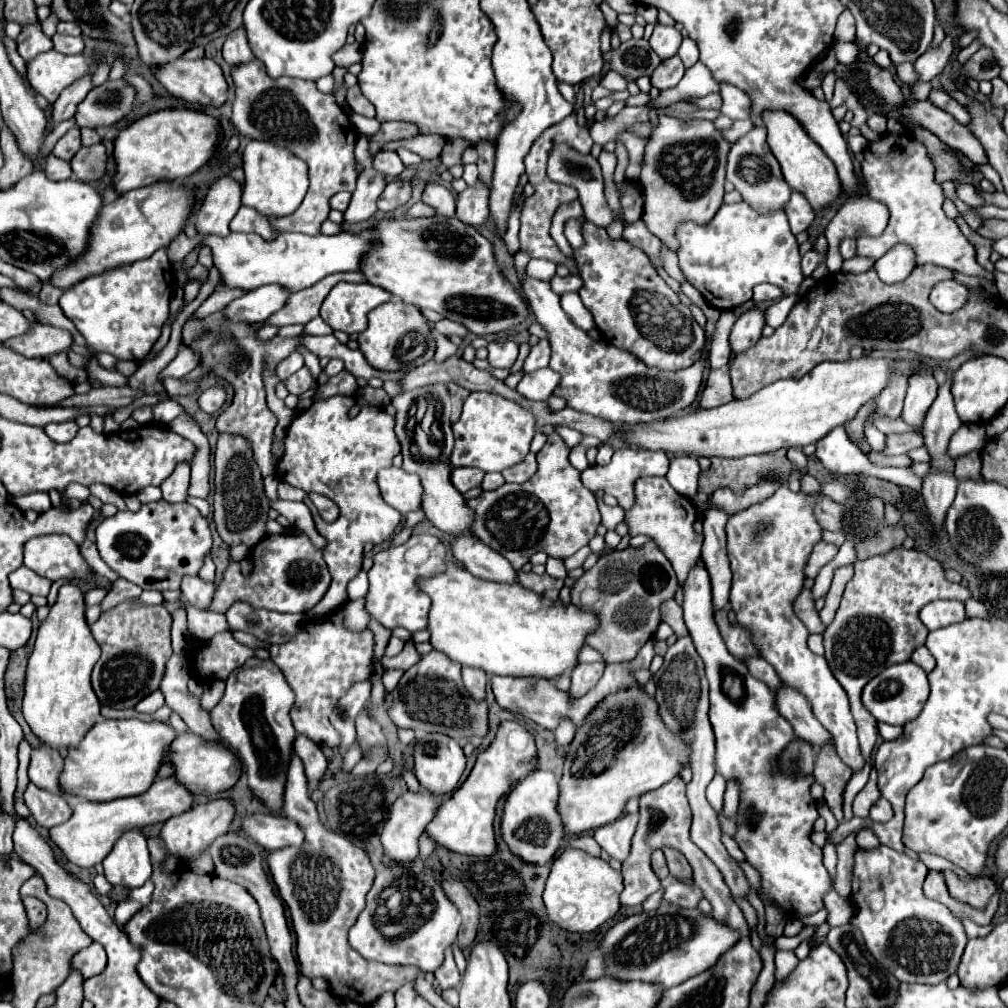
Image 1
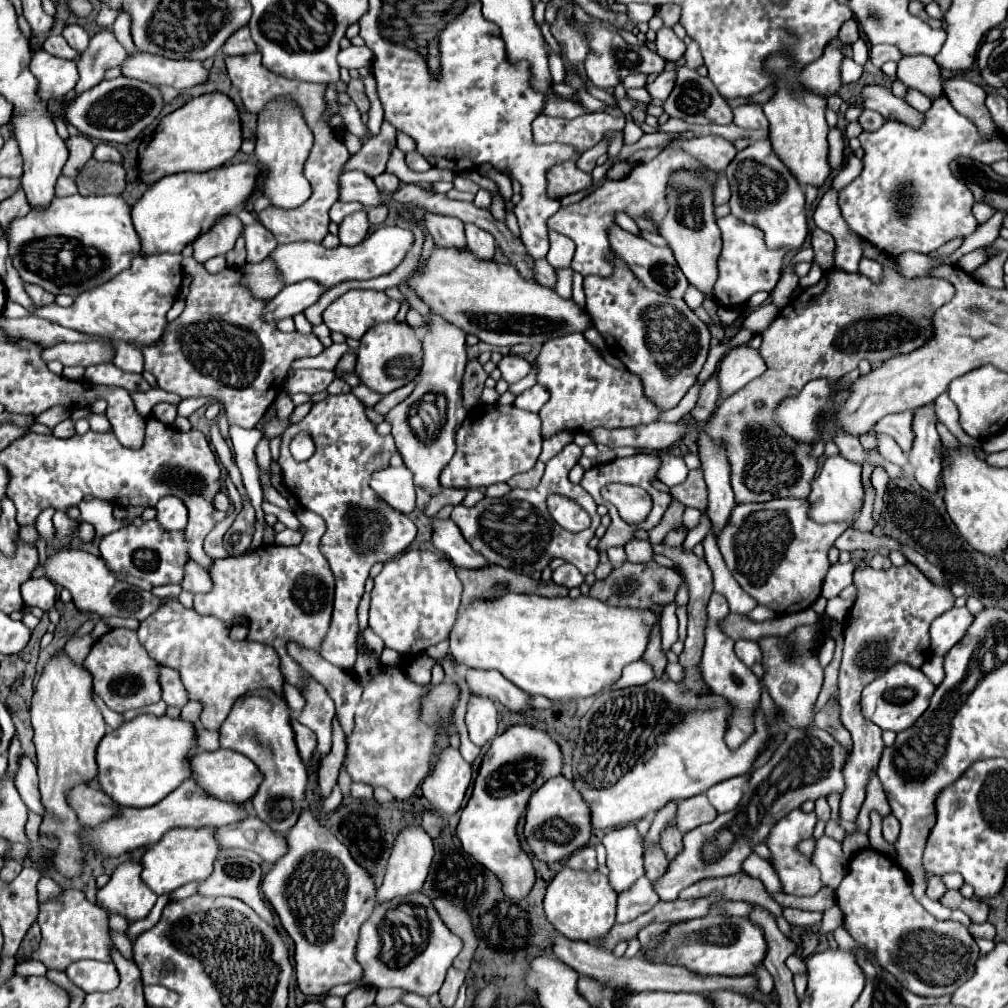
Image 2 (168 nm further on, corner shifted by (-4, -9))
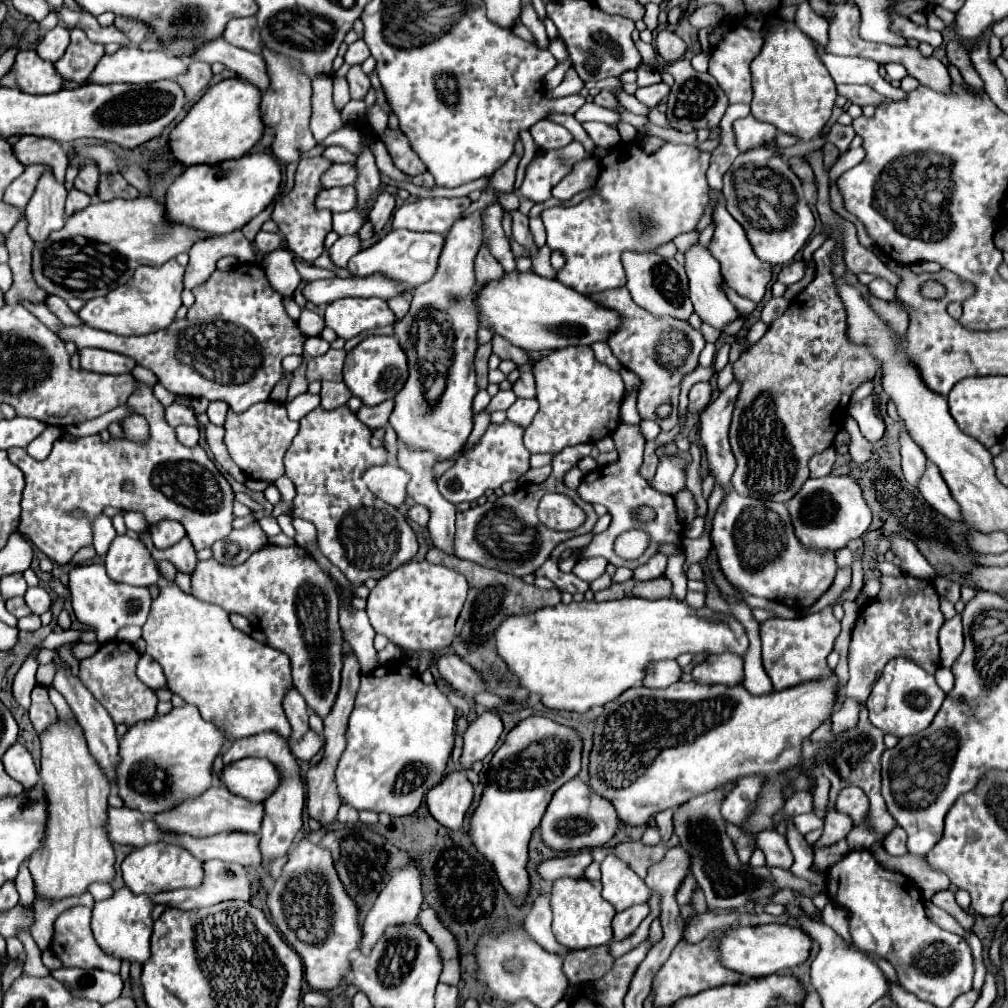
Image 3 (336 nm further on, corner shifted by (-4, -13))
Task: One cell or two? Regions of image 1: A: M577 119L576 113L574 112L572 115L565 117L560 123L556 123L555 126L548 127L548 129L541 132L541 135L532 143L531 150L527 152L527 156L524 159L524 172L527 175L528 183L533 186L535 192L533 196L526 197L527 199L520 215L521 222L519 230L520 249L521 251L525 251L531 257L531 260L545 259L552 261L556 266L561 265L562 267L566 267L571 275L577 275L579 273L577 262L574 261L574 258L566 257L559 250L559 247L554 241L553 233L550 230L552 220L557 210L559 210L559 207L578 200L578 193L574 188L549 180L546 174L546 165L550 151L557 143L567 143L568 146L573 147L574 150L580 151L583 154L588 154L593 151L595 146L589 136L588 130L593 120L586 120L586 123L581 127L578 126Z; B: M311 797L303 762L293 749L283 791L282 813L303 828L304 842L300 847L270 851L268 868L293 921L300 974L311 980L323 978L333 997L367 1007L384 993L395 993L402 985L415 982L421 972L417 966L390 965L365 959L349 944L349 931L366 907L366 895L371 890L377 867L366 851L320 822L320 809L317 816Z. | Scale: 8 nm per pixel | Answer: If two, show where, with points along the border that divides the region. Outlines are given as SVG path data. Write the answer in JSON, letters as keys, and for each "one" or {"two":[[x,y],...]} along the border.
{"A":"one","B":"one"}

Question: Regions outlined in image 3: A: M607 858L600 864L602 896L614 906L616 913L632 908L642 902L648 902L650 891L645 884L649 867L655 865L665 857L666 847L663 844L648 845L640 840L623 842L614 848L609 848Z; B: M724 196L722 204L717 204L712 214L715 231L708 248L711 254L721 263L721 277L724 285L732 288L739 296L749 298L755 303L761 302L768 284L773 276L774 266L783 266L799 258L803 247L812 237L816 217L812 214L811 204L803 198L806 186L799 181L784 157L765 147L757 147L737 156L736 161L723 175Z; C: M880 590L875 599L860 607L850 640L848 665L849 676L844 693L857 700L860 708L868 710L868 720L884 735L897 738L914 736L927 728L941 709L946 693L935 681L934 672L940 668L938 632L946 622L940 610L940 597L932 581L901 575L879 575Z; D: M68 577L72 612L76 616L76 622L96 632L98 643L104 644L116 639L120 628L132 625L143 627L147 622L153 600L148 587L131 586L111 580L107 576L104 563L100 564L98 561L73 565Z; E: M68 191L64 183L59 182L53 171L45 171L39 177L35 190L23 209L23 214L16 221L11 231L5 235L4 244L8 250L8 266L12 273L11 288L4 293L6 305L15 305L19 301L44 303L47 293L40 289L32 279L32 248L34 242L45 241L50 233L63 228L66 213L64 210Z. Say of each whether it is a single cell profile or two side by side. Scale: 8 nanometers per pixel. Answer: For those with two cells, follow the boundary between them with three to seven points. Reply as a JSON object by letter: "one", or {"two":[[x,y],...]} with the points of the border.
{"A":{"two":[[607,853],[613,852],[618,855],[643,879]]},"B":{"two":[[723,202],[726,211],[744,230],[754,253],[773,267]]},"C":{"two":[[933,675],[906,657],[893,657],[882,668],[874,681],[865,700],[866,706]]},"D":"one","E":{"two":[[23,213],[27,223],[26,230],[34,241]]}}

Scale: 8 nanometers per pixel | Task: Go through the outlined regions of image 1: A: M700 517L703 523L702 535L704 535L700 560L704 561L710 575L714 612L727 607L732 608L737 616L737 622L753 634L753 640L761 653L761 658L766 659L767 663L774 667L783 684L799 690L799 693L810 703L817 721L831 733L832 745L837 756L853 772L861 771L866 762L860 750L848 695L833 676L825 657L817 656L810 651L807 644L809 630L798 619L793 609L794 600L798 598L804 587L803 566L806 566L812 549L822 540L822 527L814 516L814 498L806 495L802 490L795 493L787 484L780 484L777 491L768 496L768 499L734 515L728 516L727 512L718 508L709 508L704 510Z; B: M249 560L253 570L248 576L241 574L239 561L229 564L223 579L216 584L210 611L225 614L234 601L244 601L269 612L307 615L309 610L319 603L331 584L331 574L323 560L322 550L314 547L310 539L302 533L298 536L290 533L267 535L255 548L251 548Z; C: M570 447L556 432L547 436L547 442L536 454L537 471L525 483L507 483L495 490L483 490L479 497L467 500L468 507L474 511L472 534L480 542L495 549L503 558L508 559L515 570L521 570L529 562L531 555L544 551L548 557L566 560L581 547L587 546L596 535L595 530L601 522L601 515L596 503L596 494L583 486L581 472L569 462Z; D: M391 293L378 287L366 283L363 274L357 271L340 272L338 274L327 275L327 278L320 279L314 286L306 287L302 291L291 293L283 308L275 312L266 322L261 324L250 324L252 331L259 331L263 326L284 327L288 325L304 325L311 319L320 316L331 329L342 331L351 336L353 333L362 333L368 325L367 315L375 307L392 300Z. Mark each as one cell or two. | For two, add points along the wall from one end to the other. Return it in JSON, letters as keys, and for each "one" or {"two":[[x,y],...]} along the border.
{"A":{"two":[[729,516],[724,527],[725,552],[731,572],[729,606]]},"B":"one","C":"one","D":{"two":[[365,282],[340,281],[321,301],[319,307],[320,315]]}}

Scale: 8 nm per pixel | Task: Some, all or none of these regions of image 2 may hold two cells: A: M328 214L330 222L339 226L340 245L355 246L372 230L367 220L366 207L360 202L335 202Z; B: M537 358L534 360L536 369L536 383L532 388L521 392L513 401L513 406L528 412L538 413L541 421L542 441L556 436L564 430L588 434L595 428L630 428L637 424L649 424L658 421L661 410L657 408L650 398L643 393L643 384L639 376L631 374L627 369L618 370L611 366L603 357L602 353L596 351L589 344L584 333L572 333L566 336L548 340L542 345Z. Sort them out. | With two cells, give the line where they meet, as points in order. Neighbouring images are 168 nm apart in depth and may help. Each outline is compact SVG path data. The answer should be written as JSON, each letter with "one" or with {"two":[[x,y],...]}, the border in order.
{"A":{"two":[[365,211],[355,211],[337,224]]},"B":{"two":[[536,383],[539,383],[548,393],[548,398],[538,412]]}}

